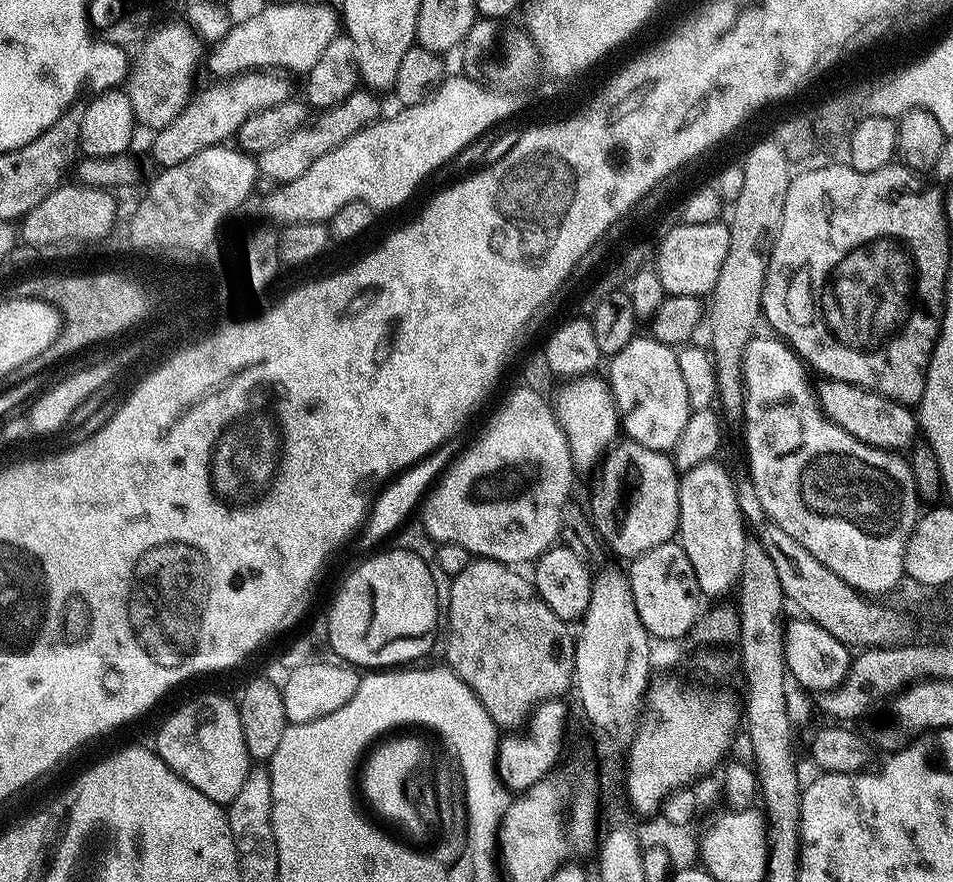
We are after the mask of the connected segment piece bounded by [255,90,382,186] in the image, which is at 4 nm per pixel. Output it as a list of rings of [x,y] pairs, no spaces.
[[[357,90],[351,92],[342,104],[336,104],[333,108],[325,108],[319,113],[313,128],[301,126],[292,131],[286,138],[274,142],[267,150],[262,150],[255,157],[259,175],[270,178],[275,185],[282,185],[286,182],[294,182],[294,178],[306,174],[322,154],[334,150],[346,138],[350,138],[358,130],[362,130],[367,124],[373,124],[375,120],[381,119],[380,100],[375,91]]]

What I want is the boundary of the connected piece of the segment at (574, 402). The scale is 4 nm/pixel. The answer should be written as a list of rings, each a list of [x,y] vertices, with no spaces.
[[[589,374],[561,383],[556,400],[554,396],[554,411],[566,434],[566,442],[570,446],[572,461],[577,470],[595,469],[601,463],[604,453],[617,443],[621,431],[612,390],[608,387],[607,379],[600,377],[599,380],[598,377],[599,375]]]

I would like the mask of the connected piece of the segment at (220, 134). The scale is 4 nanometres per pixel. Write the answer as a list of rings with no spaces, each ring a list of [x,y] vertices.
[[[253,70],[240,75],[212,82],[209,88],[195,93],[188,105],[170,122],[170,126],[159,129],[152,140],[152,160],[161,169],[177,166],[194,154],[201,153],[207,147],[223,145],[231,141],[236,131],[258,110],[268,110],[278,102],[293,95],[292,84],[287,75],[276,70]]]

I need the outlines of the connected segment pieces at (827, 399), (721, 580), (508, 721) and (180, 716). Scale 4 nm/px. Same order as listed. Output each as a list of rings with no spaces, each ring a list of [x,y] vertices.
[[[821,379],[814,391],[831,423],[842,426],[854,438],[866,442],[875,448],[885,448],[888,452],[903,453],[918,440],[918,416],[909,405],[900,400],[892,400],[877,392],[866,390],[862,386],[854,386],[841,380]]]
[[[707,460],[683,473],[678,490],[678,542],[686,550],[686,558],[690,558],[690,566],[694,566],[694,578],[698,578],[704,598],[728,598],[724,596],[732,596],[737,591],[746,542],[750,539],[738,506],[736,480],[718,461]]]
[[[484,557],[473,559],[467,566],[452,579],[450,590],[450,608],[449,608],[449,636],[448,648],[445,658],[447,667],[452,669],[456,676],[462,678],[463,682],[471,688],[472,692],[479,701],[482,702],[483,708],[490,714],[490,718],[499,729],[521,727],[530,717],[534,708],[543,701],[555,700],[563,697],[564,691],[573,687],[574,681],[572,675],[574,674],[574,658],[576,657],[576,642],[573,633],[568,633],[569,625],[562,618],[558,618],[554,610],[543,602],[541,596],[538,594],[535,585],[529,577],[524,577],[518,573],[517,569],[509,565],[502,564],[496,560],[486,559]]]
[[[200,696],[189,704],[181,706],[177,712],[172,712],[164,720],[164,725],[156,732],[156,755],[174,770],[190,786],[194,786],[206,798],[210,798],[215,804],[227,806],[234,802],[238,790],[242,790],[242,782],[246,782],[246,774],[250,767],[248,751],[246,750],[246,738],[242,738],[242,722],[240,721],[240,709],[235,699],[227,700],[224,696]]]

